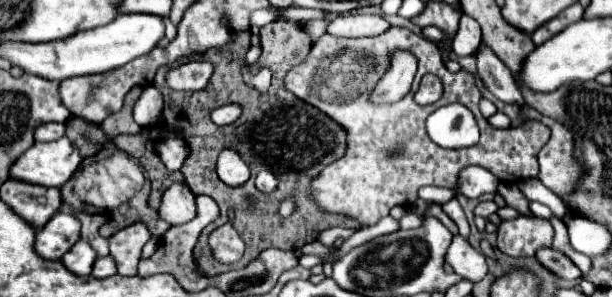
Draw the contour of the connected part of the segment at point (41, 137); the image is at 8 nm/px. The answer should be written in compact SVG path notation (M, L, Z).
M44 123L36 129L34 137L36 137L36 141L54 141L54 139L62 137L64 131L66 131L64 123Z

